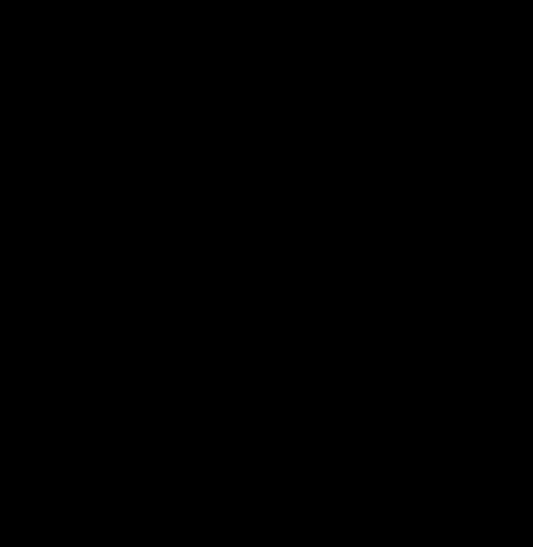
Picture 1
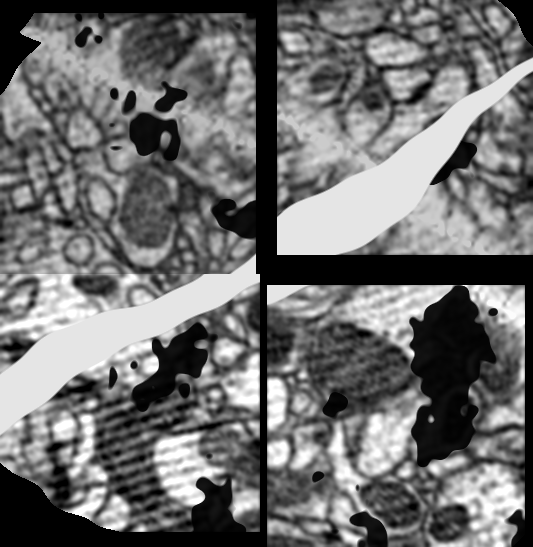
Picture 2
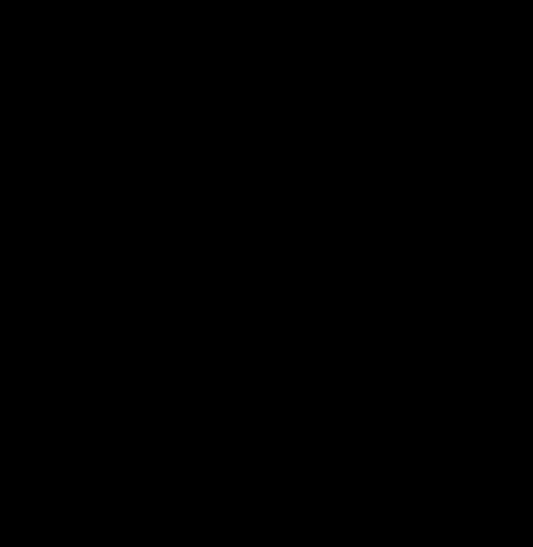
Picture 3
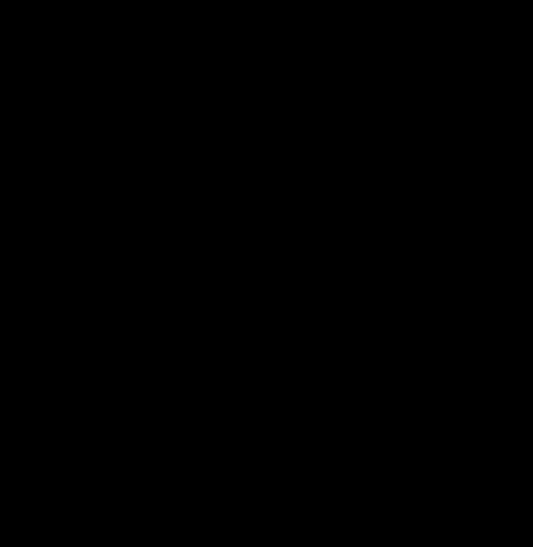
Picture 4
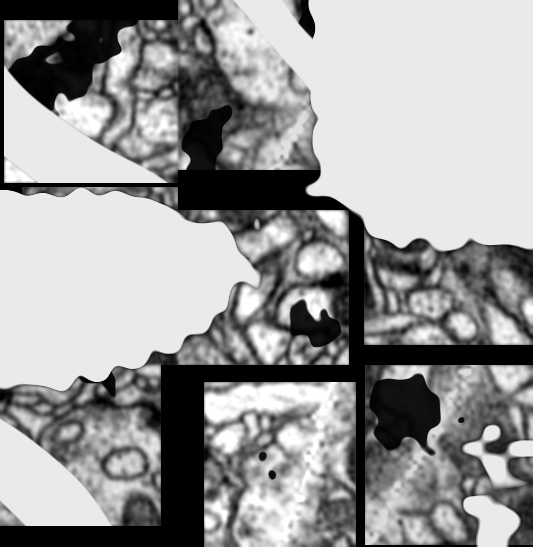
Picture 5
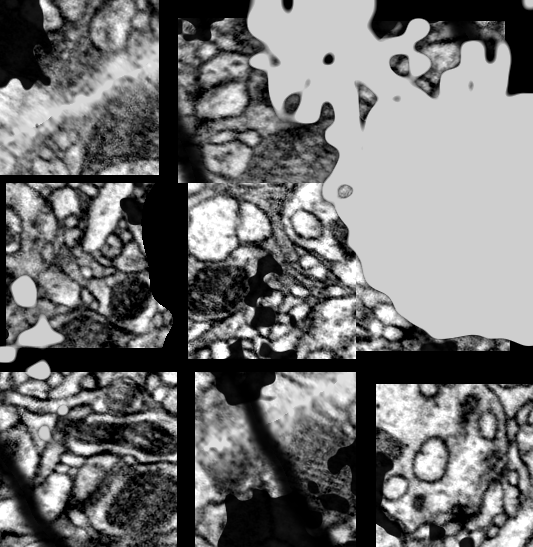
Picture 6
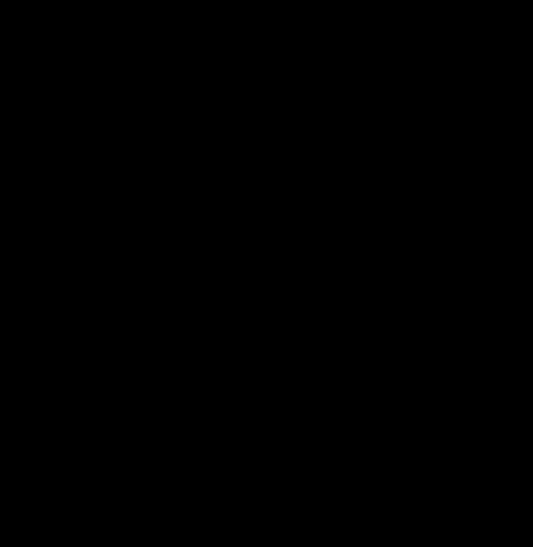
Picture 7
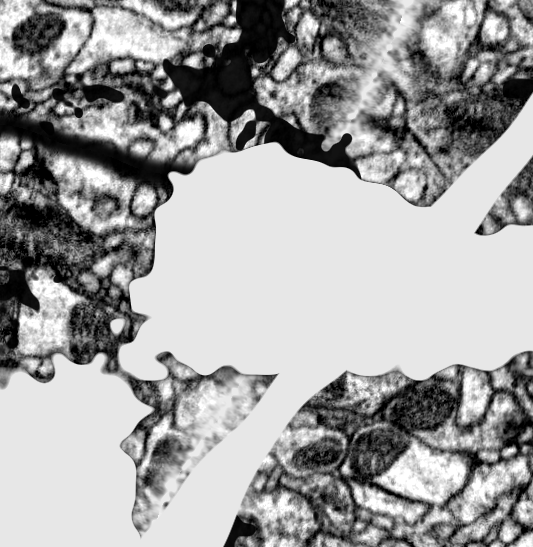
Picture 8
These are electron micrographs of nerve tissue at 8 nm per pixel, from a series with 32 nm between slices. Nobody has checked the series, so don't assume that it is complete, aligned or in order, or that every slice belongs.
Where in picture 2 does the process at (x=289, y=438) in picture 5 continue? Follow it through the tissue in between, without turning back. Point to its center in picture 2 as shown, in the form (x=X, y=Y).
(x=80, y=130)

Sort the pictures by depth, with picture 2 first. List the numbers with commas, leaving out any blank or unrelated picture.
2, 8, 6, 5

